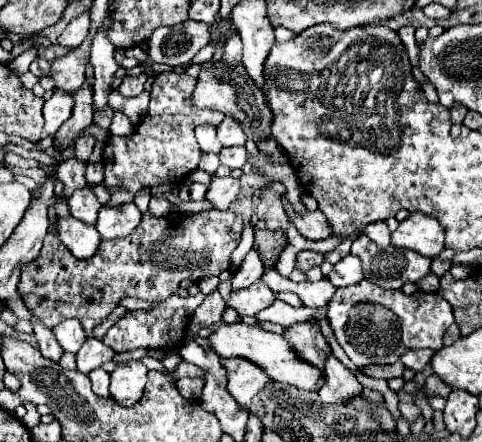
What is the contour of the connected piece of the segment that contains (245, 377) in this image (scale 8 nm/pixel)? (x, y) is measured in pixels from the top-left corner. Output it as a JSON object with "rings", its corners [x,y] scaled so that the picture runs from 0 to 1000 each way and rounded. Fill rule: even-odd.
{"rings":[[[475,810],[463,814],[463,828],[471,833],[471,882],[500,919],[517,919],[521,900],[533,887],[566,869],[566,860],[550,846],[550,837],[525,824],[521,814]]]}

